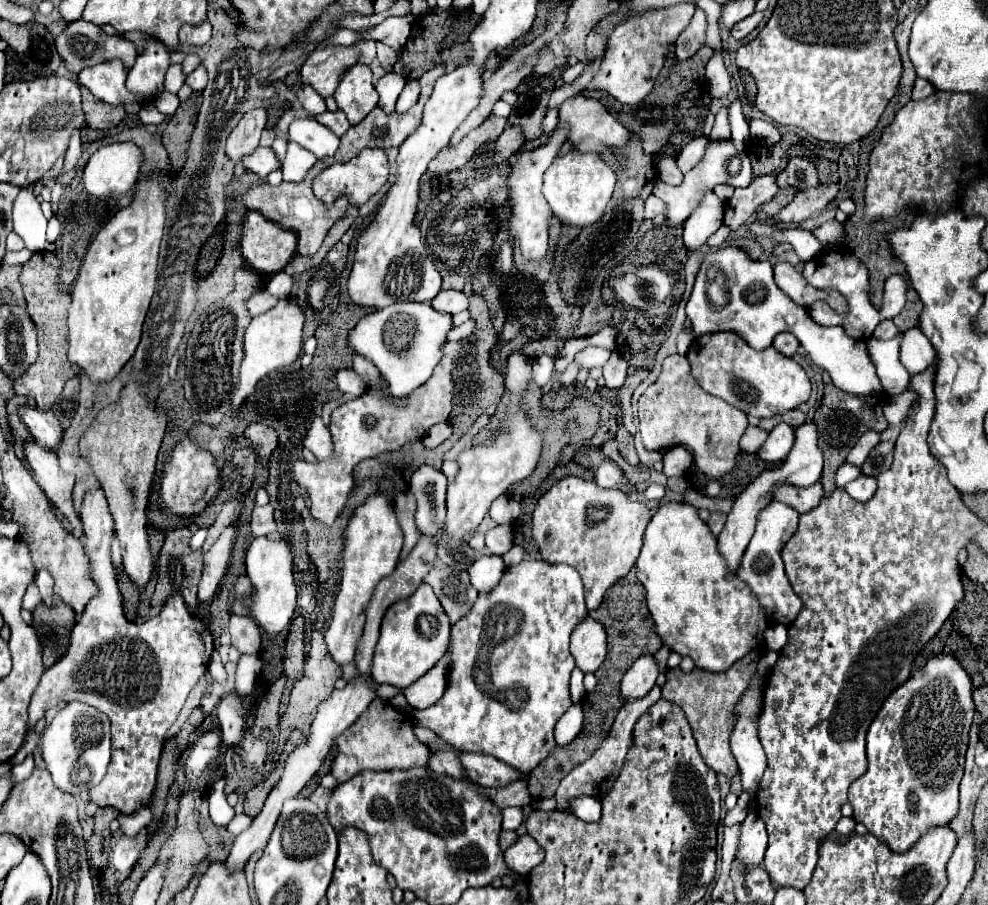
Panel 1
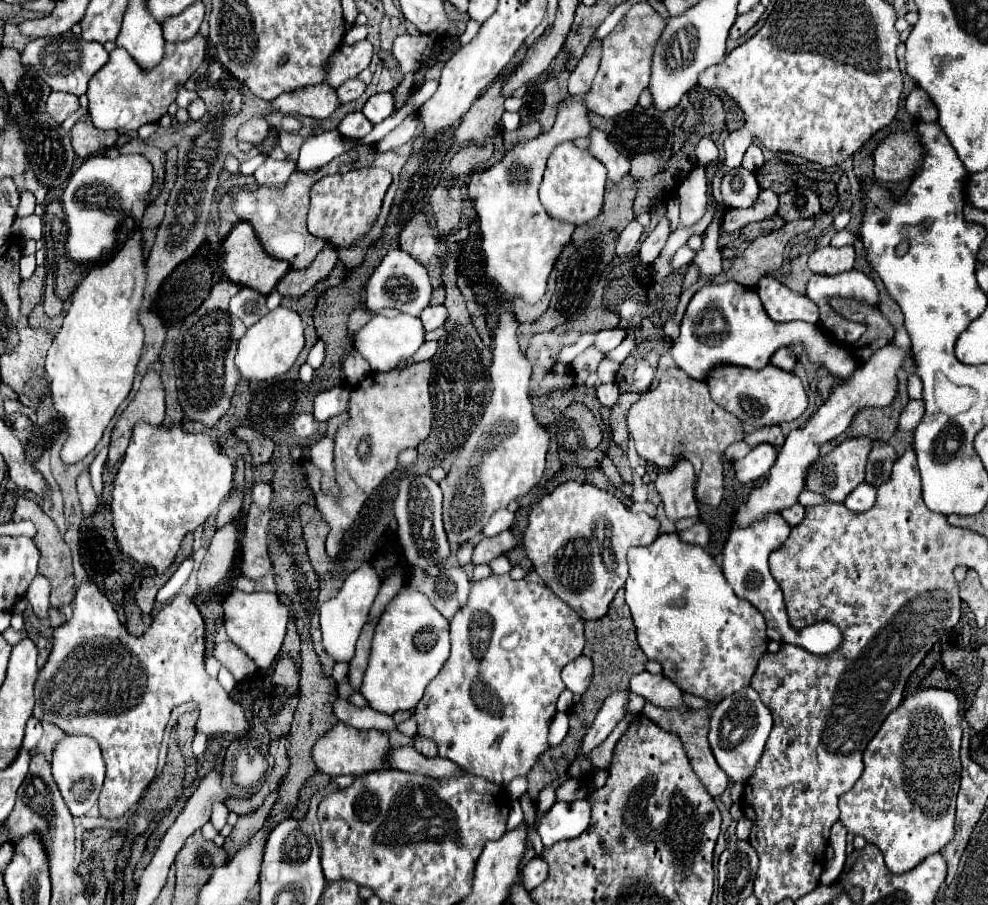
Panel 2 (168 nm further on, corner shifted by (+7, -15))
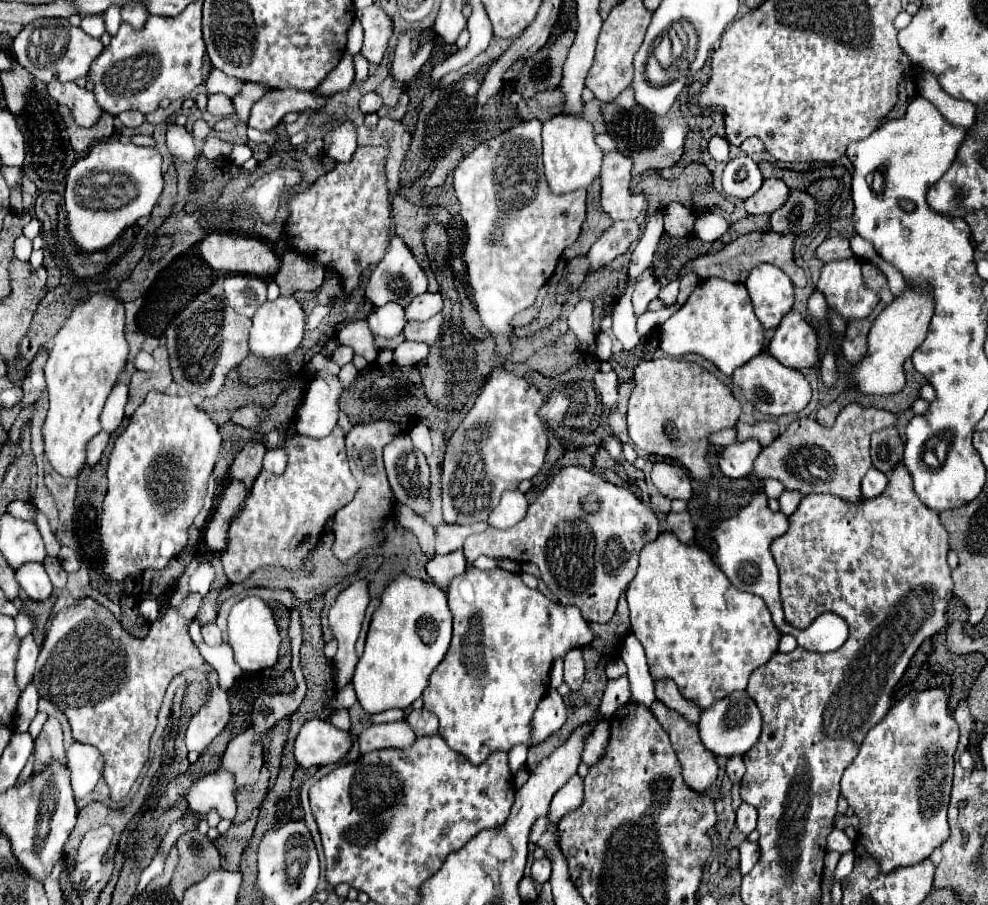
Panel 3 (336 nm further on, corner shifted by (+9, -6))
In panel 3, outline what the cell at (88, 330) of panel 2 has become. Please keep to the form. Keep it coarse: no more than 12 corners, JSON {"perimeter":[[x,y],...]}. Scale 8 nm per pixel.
{"perimeter":[[77,304],[45,364],[45,454],[77,476],[125,370],[125,304]]}

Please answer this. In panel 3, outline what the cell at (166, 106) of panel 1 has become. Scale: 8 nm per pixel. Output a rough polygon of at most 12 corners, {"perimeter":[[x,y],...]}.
{"perimeter":[[137,110],[119,114],[125,126],[139,128],[145,122],[145,116]]}

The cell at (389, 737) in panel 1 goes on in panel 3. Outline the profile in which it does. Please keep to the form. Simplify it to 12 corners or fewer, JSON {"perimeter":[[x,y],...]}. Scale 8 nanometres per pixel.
{"perimeter":[[309,720],[295,738],[303,768],[337,764],[353,736]]}

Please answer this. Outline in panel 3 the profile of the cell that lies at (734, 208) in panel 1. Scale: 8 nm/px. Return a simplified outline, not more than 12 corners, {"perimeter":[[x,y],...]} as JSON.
{"perimeter":[[767,178],[743,202],[749,214],[771,214],[789,196],[783,180]]}

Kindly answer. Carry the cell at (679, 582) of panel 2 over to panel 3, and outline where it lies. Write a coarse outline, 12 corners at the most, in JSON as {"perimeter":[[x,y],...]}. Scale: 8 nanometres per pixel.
{"perimeter":[[661,532],[625,594],[653,680],[701,710],[781,632],[703,548]]}

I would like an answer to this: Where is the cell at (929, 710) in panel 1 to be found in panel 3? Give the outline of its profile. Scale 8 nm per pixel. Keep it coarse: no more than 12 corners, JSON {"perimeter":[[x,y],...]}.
{"perimeter":[[911,692],[841,778],[883,872],[949,838],[959,728]]}

